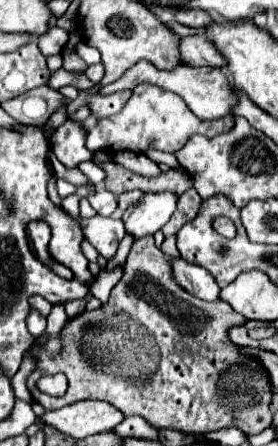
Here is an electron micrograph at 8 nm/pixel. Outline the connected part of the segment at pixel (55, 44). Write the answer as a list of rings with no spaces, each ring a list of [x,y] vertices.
[[[52,25],[44,35],[38,37],[38,47],[40,51],[48,57],[48,55],[58,55],[62,51],[62,47],[66,45],[69,39],[69,32]]]

